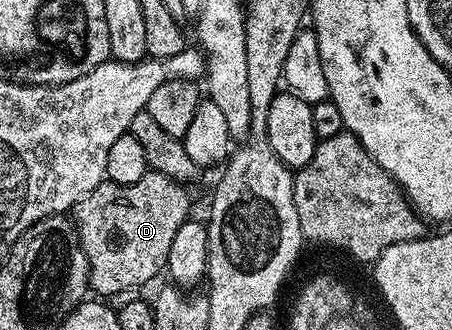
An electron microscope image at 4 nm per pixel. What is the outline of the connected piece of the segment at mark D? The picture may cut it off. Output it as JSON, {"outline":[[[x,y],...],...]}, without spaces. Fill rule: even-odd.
{"outline":[[[148,170],[147,175],[141,177],[141,181],[133,181],[133,185],[117,185],[110,181],[99,183],[93,193],[75,204],[75,228],[89,265],[87,281],[90,290],[99,294],[96,296],[107,297],[103,295],[119,295],[122,291],[131,291],[134,287],[149,282],[158,271],[162,272],[166,268],[173,236],[192,214],[191,195],[187,190],[188,188],[176,179],[165,177],[159,171]]]}

